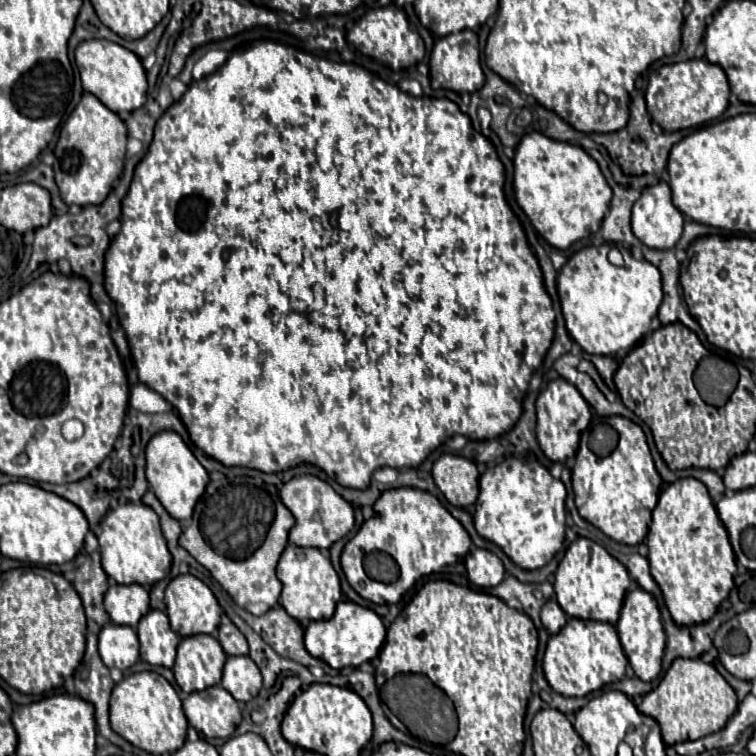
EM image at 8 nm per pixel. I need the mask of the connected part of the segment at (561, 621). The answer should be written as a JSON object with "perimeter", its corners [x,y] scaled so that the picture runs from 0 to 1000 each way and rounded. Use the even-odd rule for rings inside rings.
{"perimeter":[[[729,790],[729,792],[718,800],[718,806],[716,806],[716,821],[718,821],[718,827],[721,827],[721,832],[724,832],[726,837],[737,837],[737,835],[747,827],[750,813],[745,811],[745,806],[742,806],[739,798],[734,795],[734,790]]]}

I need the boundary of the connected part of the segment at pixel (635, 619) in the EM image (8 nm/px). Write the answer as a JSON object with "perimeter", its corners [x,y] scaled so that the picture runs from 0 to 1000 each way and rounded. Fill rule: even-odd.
{"perimeter":[[[843,776],[827,790],[821,816],[816,821],[816,837],[819,837],[827,866],[832,872],[832,880],[837,882],[840,893],[848,901],[866,898],[874,888],[874,869],[877,869],[877,861],[880,861],[882,843],[880,843],[880,832],[877,832],[877,824],[874,824],[872,800],[858,782]]]}

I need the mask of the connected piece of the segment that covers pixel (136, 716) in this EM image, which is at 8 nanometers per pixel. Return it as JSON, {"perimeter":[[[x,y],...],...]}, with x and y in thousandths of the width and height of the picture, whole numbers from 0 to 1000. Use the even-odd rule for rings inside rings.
{"perimeter":[[[187,888],[165,896],[160,903],[149,909],[147,917],[147,962],[173,985],[202,996],[229,996],[237,991],[247,975],[247,951],[239,938],[239,925],[226,909],[226,903],[200,888]]]}

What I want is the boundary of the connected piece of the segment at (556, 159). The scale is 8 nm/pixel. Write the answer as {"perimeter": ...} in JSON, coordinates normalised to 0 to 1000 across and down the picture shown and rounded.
{"perimeter":[[[705,173],[697,176],[692,187],[684,192],[679,216],[681,216],[681,234],[679,234],[681,263],[700,287],[700,292],[705,295],[705,300],[724,316],[726,324],[737,329],[750,329],[763,316],[771,316],[792,303],[798,284],[806,276],[808,247],[803,245],[790,213],[782,210],[766,192],[737,187],[713,173]]]}

